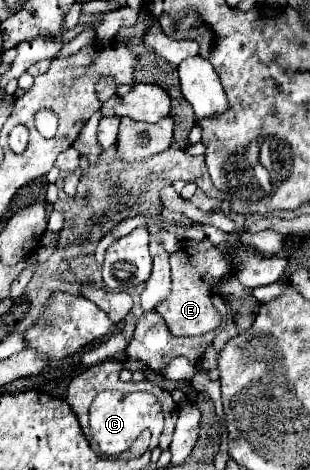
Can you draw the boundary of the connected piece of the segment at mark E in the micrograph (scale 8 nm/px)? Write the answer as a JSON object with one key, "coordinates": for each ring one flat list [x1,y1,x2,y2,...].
{"coordinates":[[204,238,202,242,182,242,182,248,186,250,178,250,170,256,172,290,170,296,166,296,166,300,158,304,156,312,162,316,174,336,200,336,216,330,222,322,222,316,216,312,210,294,212,288,232,272,232,268,228,258,216,246,212,246,208,238]]}

